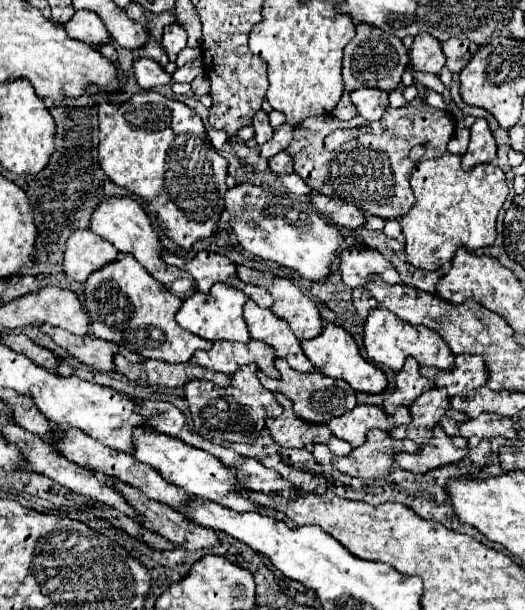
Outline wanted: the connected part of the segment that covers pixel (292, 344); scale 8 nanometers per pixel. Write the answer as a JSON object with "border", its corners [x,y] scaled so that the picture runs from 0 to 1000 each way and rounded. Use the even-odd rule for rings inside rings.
{"border":[[[472,492],[465,502],[465,521],[484,557],[518,567],[530,587],[541,587],[560,607],[575,613],[598,610],[598,597],[579,584],[568,554],[552,541],[545,525],[533,525],[518,508],[491,505],[488,495]]]}

